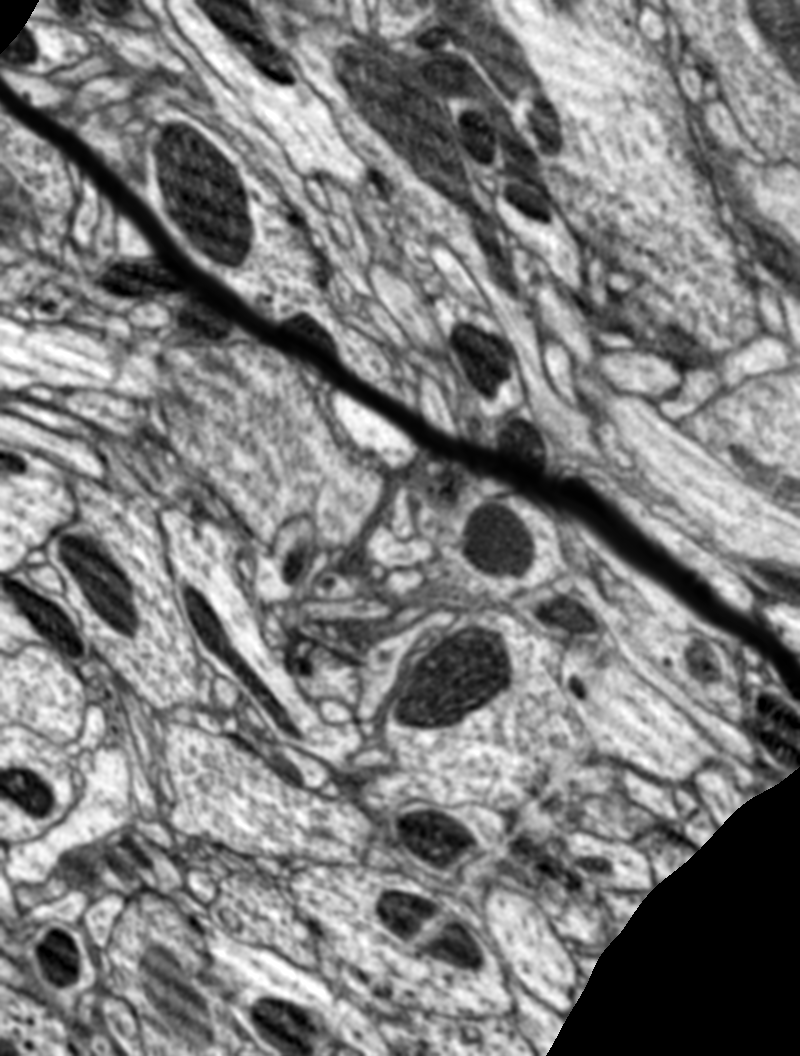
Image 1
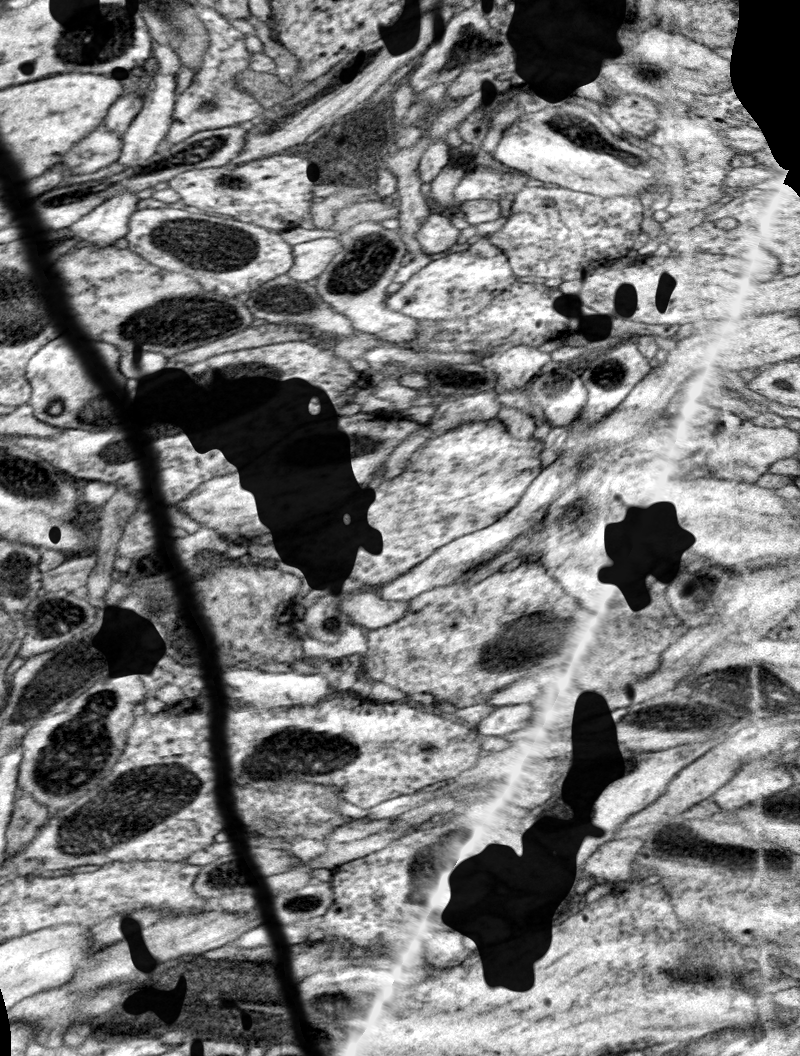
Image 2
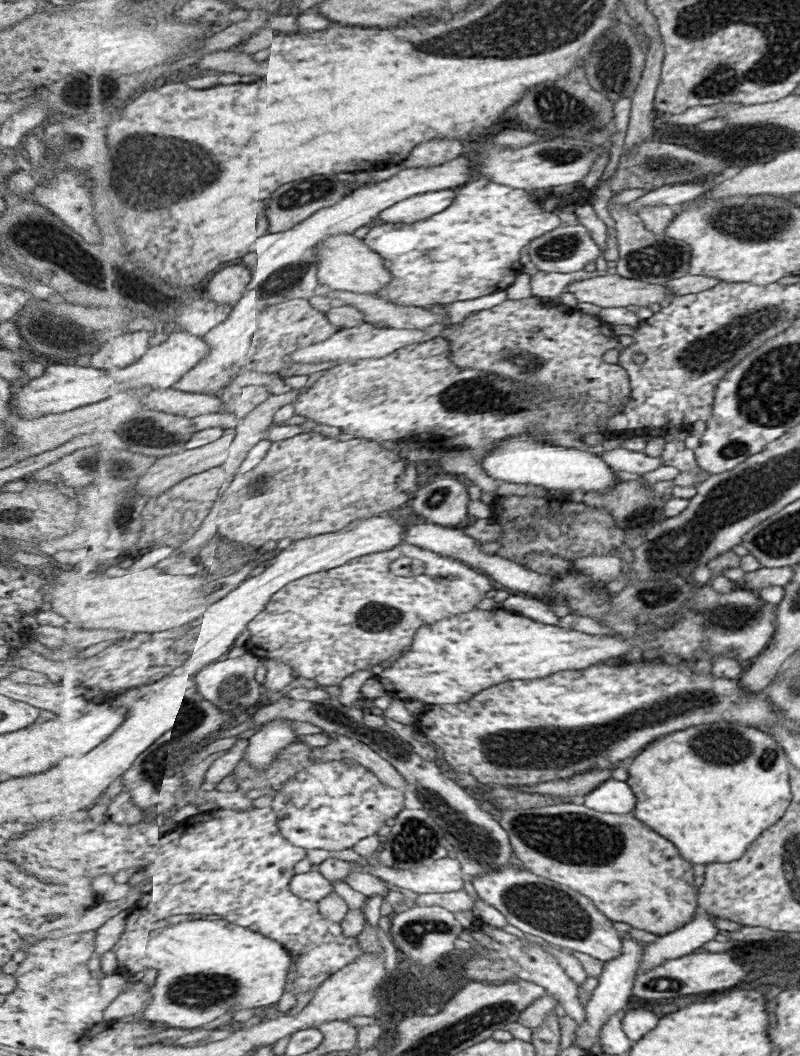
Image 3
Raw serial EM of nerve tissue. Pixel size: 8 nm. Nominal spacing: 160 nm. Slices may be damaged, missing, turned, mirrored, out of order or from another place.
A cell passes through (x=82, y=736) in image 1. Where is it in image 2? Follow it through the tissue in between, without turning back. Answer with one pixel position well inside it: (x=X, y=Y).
(x=310, y=255)

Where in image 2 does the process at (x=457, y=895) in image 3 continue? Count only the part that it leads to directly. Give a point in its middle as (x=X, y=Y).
(x=377, y=211)

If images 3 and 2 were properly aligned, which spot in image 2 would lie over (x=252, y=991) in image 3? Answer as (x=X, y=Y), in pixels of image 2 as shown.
(x=519, y=106)

